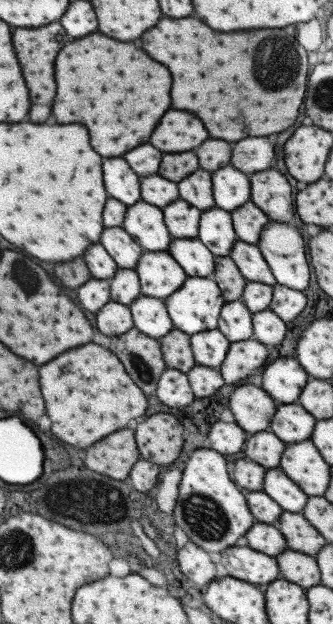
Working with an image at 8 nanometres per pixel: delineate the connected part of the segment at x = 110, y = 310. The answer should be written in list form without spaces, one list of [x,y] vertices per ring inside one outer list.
[[[108,301],[95,314],[94,325],[106,337],[122,335],[134,327],[127,305]]]

